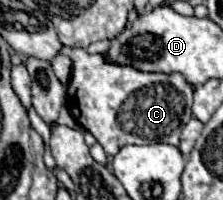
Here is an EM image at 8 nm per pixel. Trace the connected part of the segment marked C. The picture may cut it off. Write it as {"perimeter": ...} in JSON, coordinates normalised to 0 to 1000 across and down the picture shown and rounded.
{"perimeter":[[[318,245],[309,275],[327,295],[300,435],[309,545],[480,775],[525,775],[543,735],[587,715],[803,725],[812,645],[857,595],[865,525],[865,445],[812,365],[641,365],[578,325],[516,325],[471,275],[408,275],[381,245]]]}

